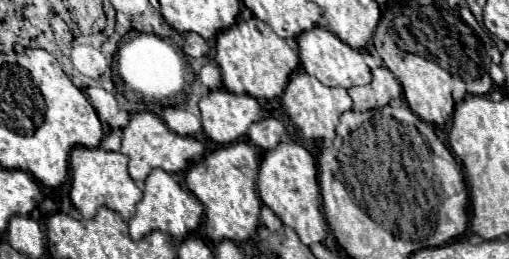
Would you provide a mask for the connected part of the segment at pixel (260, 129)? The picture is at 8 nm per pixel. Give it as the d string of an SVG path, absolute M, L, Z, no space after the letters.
M271 117L271 119L263 119L263 121L257 121L255 125L251 125L247 137L249 137L249 141L253 141L259 149L269 151L269 149L275 149L275 147L279 145L283 133L285 133L283 123Z

